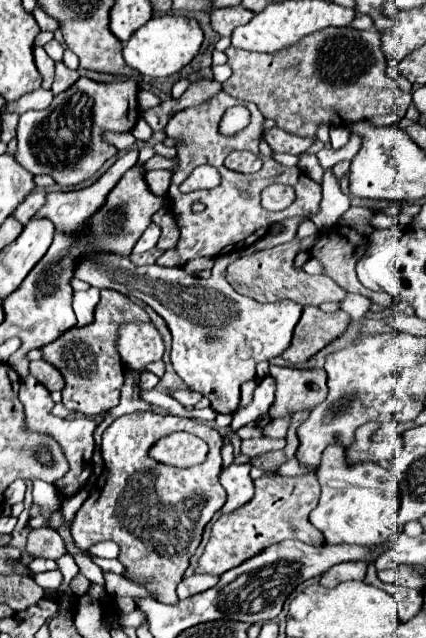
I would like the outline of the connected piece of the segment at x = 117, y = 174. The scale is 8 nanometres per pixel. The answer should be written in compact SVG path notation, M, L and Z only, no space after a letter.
M132 148L124 156L120 156L92 186L82 188L82 190L70 190L70 192L62 192L62 190L50 192L46 196L46 204L38 210L36 216L48 216L54 222L56 230L62 230L62 232L80 232L84 228L86 220L100 208L102 200L106 198L106 192L110 192L110 188L114 188L114 184L118 184L118 180L124 176L124 172L128 168L132 168L136 162L138 162L138 150Z

